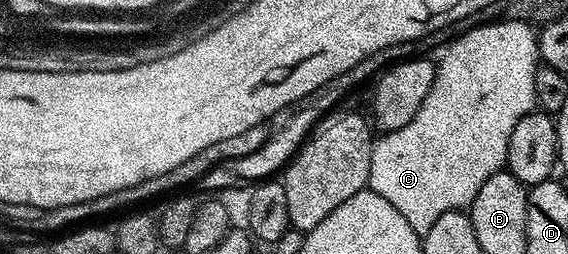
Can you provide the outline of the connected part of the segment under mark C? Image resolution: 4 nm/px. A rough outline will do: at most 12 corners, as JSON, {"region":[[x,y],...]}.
{"region":[[532,24],[460,35],[367,187],[420,237],[536,110]]}

